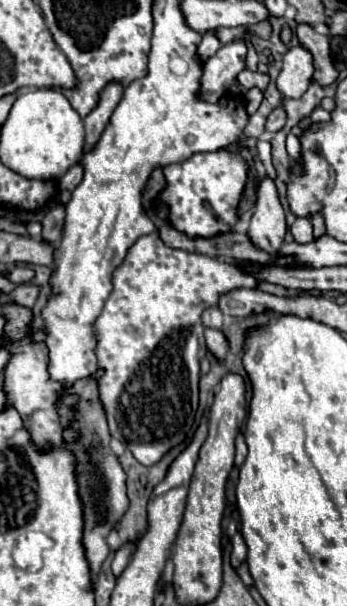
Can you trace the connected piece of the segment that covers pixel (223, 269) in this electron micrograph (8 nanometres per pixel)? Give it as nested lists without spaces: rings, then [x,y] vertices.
[[[159,234],[141,236],[129,250],[121,268],[113,274],[113,292],[107,298],[99,318],[97,330],[97,360],[105,370],[99,380],[101,402],[107,412],[111,436],[123,442],[131,454],[145,466],[159,462],[159,458],[185,440],[189,434],[197,404],[199,404],[199,360],[207,354],[201,312],[217,306],[219,298],[235,288],[257,288],[259,280],[247,272],[247,262],[233,262],[211,258],[205,254],[189,254],[159,242]]]

